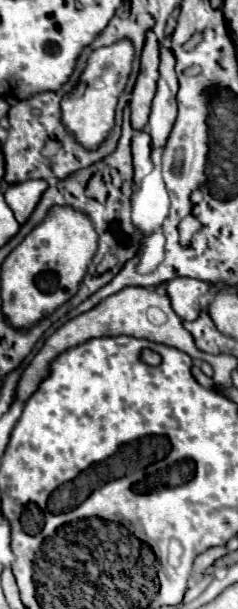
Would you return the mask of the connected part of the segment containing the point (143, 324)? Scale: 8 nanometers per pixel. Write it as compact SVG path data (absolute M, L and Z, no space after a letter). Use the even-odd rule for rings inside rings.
M126 286L120 292L108 296L104 302L100 302L98 306L94 306L92 310L68 320L66 324L62 324L46 342L44 348L34 356L34 360L28 364L28 368L24 370L20 384L18 384L18 396L20 400L28 400L32 396L32 392L36 392L36 388L40 386L40 380L44 380L44 376L48 376L48 364L60 356L62 352L66 352L68 348L74 348L90 338L100 338L100 336L134 336L134 338L144 338L150 342L158 342L158 344L166 344L172 348L178 348L182 352L186 352L192 358L198 358L202 352L194 346L192 334L182 326L180 316L176 316L176 312L172 312L172 306L168 304L168 294L160 288L144 288L144 286ZM148 308L160 308L166 314L166 322L160 326L154 326L146 312Z

